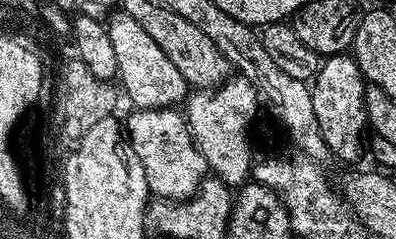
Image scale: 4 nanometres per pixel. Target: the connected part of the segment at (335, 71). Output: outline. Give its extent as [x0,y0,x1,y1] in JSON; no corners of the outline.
[310,53,366,162]

